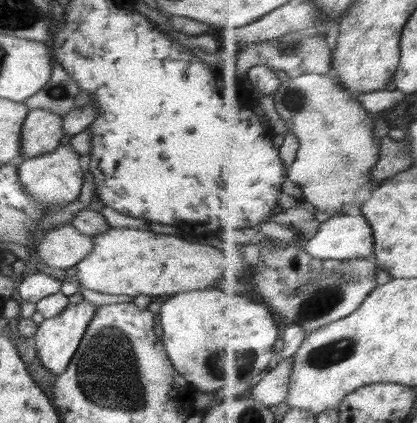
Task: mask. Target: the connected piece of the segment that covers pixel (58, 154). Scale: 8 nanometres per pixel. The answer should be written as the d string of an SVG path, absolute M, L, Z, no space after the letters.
M59 144L54 152L26 158L19 161L18 178L22 188L34 198L34 202L42 204L44 208L57 210L74 202L82 187L84 171L80 166L80 154L67 144Z

